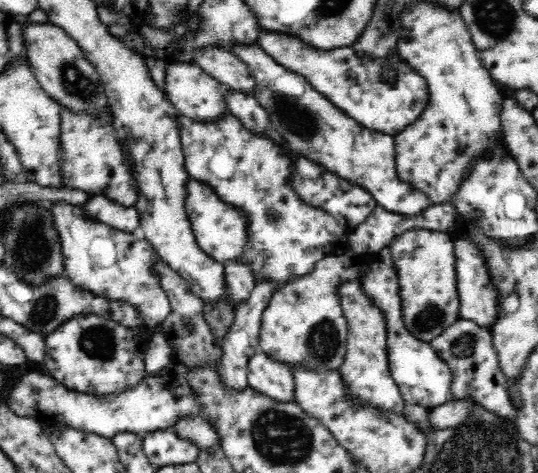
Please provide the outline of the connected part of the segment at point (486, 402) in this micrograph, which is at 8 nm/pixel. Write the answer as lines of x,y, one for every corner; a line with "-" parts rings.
459,319
443,333
430,341
437,355
449,366
452,374
451,396
457,400
471,399
485,409
516,421
515,408
511,407
507,376
501,371
498,353
492,344
492,331
489,327

